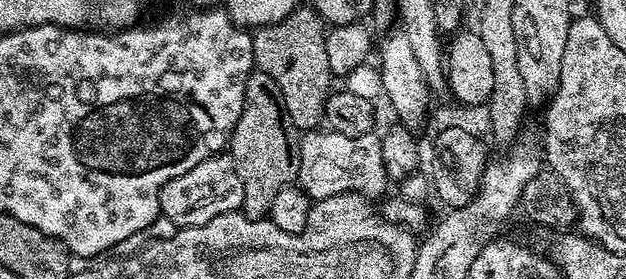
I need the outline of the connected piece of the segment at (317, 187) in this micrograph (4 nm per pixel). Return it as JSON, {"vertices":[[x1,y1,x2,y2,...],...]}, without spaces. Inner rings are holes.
{"vertices":[[317,129,300,135,300,168,296,174,298,185,315,201,341,194,362,194,369,199,380,196,390,180,382,156,382,137,371,131,360,136,346,136,331,129]]}

